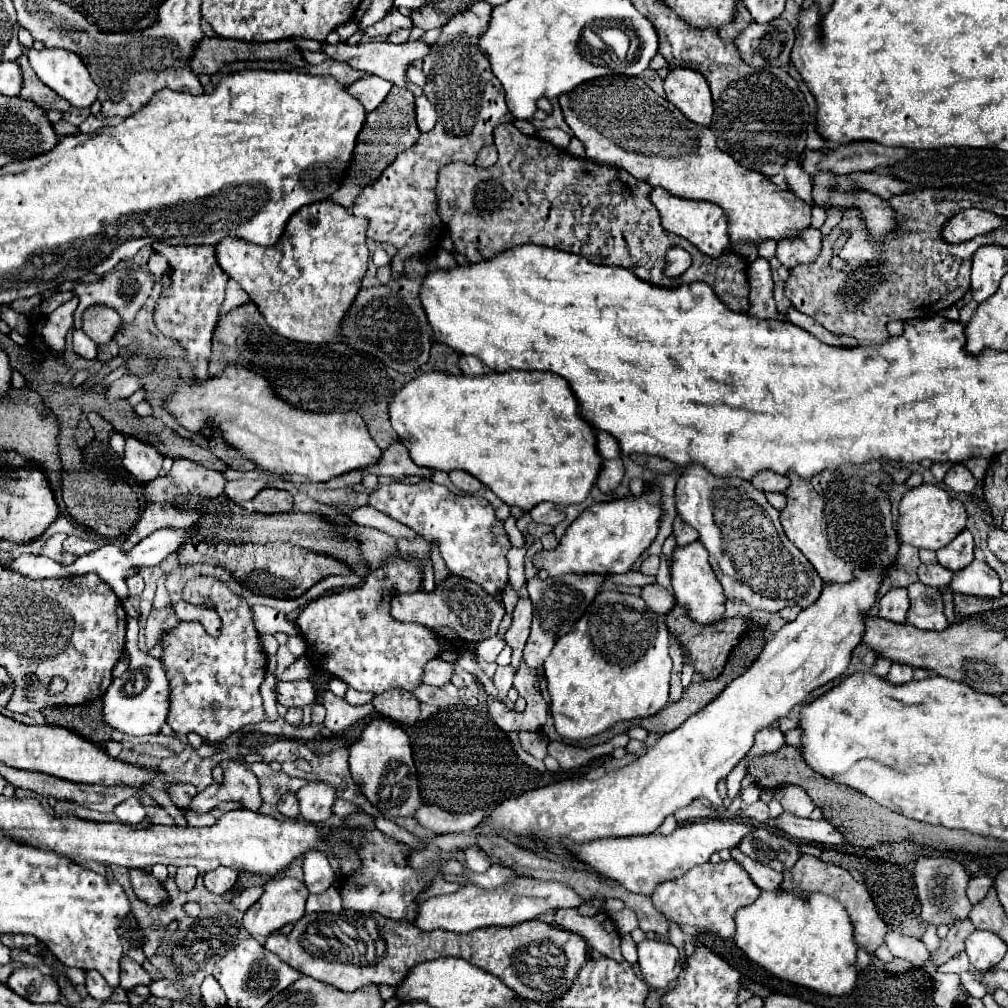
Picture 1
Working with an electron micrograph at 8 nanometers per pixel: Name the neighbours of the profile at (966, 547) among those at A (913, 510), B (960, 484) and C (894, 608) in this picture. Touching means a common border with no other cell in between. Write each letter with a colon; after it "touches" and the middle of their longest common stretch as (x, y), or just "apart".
A: touches (952, 539)
B: apart
C: apart

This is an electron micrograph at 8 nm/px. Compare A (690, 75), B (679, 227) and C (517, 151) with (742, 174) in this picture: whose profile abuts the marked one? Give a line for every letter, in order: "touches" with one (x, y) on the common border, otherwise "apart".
A: touches (684, 114)
B: touches (702, 200)
C: touches (621, 169)

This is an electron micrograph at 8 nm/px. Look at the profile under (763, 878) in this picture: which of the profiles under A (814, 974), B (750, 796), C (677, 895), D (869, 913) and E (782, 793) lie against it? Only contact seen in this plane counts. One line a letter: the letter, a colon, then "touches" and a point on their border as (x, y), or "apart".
A: touches (771, 890)
B: apart
C: touches (747, 873)
D: touches (783, 880)
E: apart

